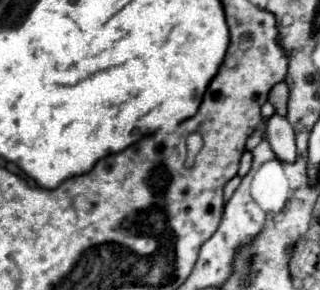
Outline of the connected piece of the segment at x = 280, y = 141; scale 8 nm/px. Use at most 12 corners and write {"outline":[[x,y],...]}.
{"outline":[[275,113],[265,125],[271,149],[283,163],[297,157],[293,127]]}

